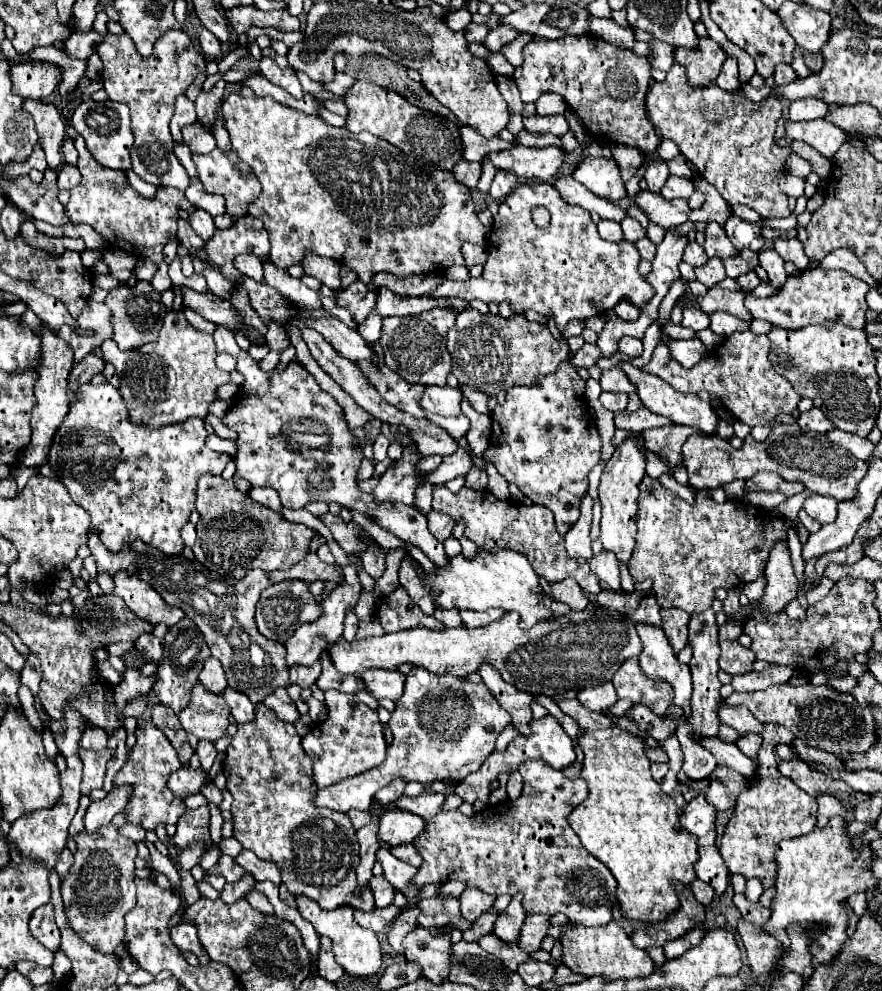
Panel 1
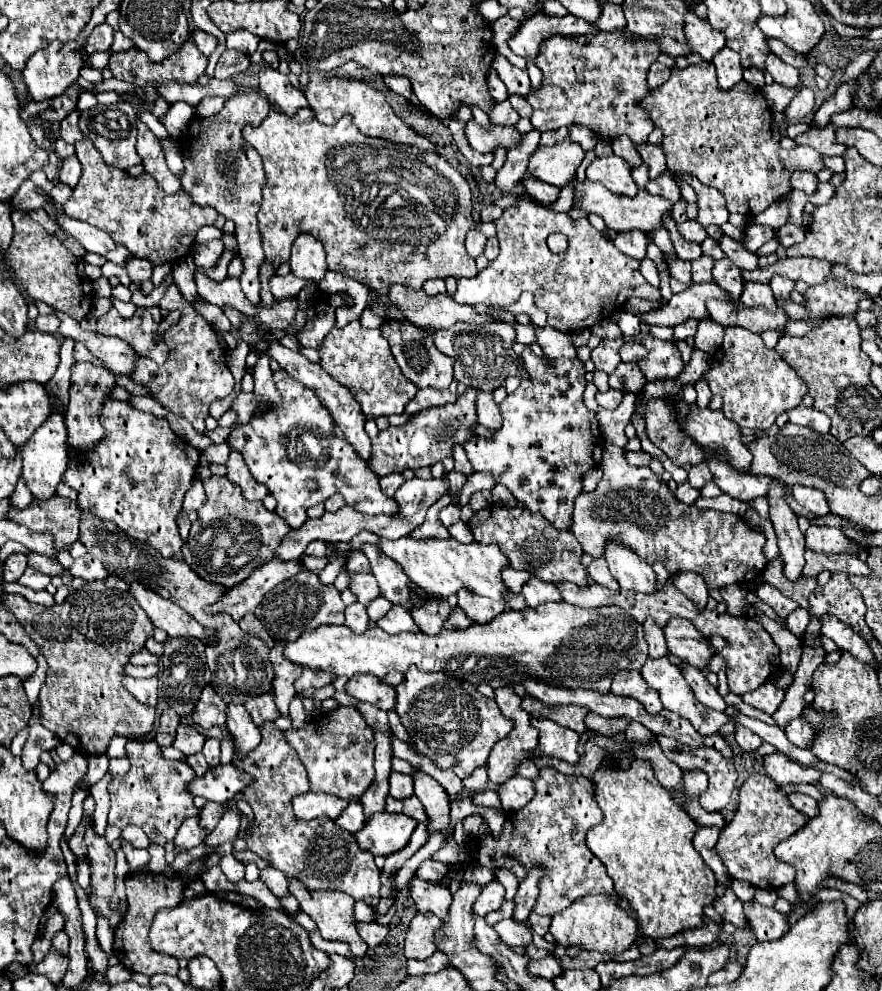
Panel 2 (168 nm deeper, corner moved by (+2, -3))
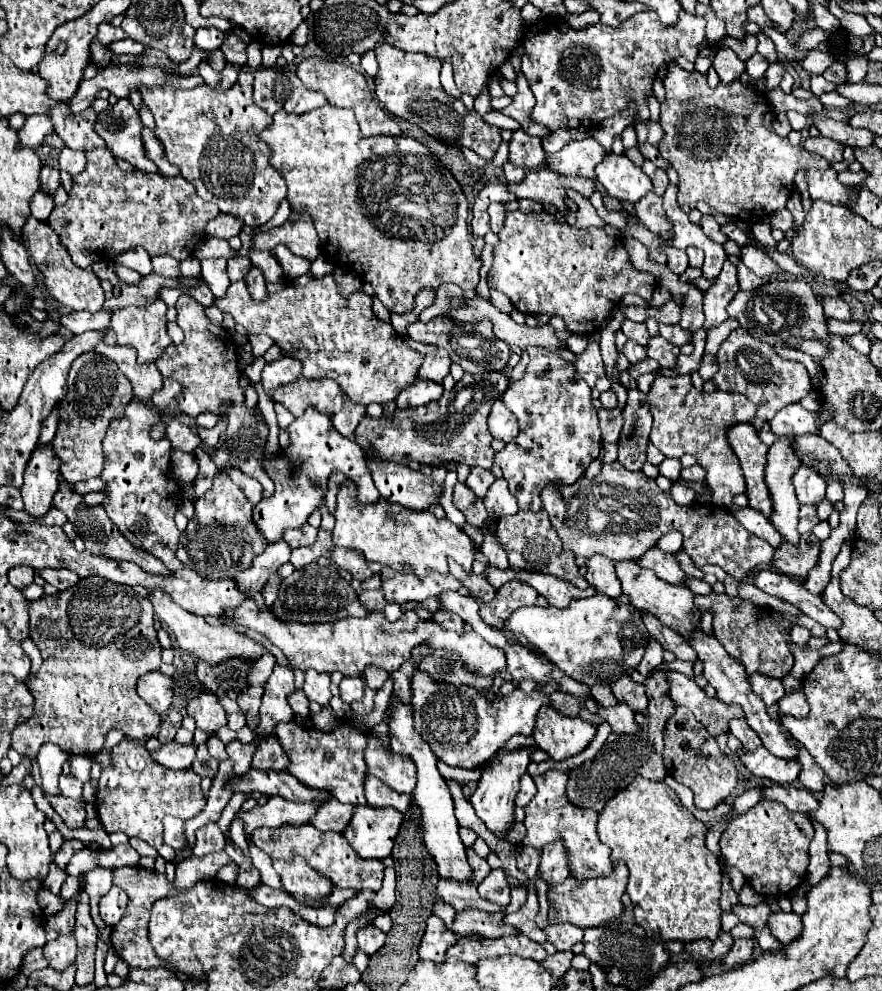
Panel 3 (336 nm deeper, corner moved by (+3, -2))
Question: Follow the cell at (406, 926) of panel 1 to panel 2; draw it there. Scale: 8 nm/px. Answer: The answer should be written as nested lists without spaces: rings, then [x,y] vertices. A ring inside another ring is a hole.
[[[418,913],[412,923],[410,929],[406,933],[406,941],[404,941],[404,949],[406,949],[406,957],[410,959],[426,959],[436,951],[436,943],[434,943],[434,933],[436,929],[442,925],[442,921],[438,917],[434,917],[432,913]]]

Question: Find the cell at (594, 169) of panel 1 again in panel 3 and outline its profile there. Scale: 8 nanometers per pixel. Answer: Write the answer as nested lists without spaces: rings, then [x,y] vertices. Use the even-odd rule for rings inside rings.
[[[607,154],[603,162],[595,166],[595,176],[607,192],[619,200],[637,202],[651,192],[651,180],[625,154]]]

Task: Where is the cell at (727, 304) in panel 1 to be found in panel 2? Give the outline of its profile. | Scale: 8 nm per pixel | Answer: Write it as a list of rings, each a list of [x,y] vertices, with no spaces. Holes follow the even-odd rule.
[[[696,283],[690,289],[672,295],[672,299],[662,305],[660,309],[648,311],[648,313],[638,313],[642,323],[648,325],[678,325],[690,317],[702,321],[708,311],[706,311],[706,299],[722,299],[728,301],[726,293],[722,289],[718,289],[718,285],[714,283]]]

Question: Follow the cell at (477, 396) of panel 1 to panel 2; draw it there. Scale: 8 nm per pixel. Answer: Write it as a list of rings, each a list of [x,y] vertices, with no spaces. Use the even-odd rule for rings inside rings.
[[[482,391],[478,395],[476,405],[478,405],[478,423],[490,431],[498,431],[500,423],[502,423],[502,415],[500,415],[500,409],[498,409],[492,393]]]

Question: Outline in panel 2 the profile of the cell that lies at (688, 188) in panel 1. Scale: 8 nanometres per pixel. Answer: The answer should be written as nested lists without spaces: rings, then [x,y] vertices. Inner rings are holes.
[[[662,173],[656,179],[650,179],[646,185],[646,191],[652,195],[660,195],[666,197],[670,203],[676,203],[680,199],[680,189],[676,185],[676,181],[670,177],[670,173]]]

